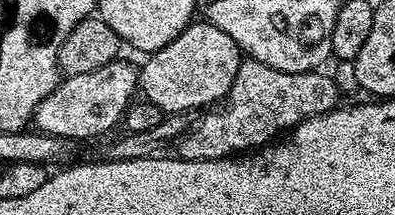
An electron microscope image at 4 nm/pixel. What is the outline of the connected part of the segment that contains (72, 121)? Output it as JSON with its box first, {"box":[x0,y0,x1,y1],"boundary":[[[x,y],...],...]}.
{"box":[34,61,139,140],"boundary":[[[123,61],[105,64],[105,68],[97,68],[97,72],[81,72],[81,76],[64,77],[55,90],[35,106],[34,129],[54,138],[80,140],[95,138],[115,125],[119,126],[139,86],[139,70]]]}

